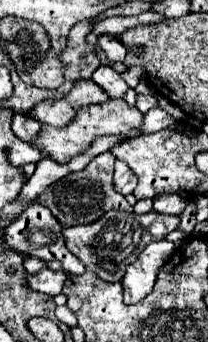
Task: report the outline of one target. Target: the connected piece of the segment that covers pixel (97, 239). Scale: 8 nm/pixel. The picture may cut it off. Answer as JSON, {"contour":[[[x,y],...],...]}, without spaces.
{"contour":[[[107,211],[103,213],[103,217],[89,225],[63,225],[63,237],[67,249],[77,255],[87,269],[95,271],[105,281],[121,281],[125,267],[139,257],[143,247],[163,239],[169,231],[177,229],[177,225],[179,217],[163,215],[157,211],[149,211],[145,215],[137,215],[133,211]]]}

